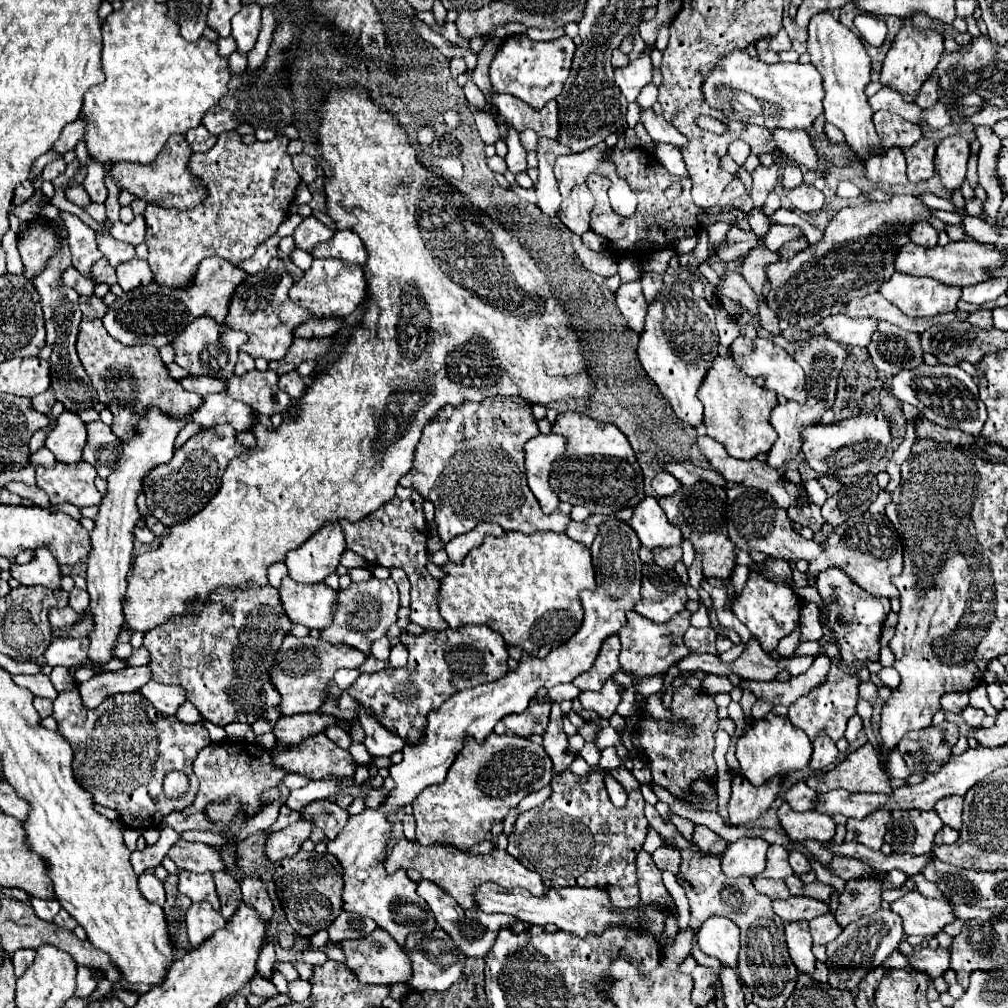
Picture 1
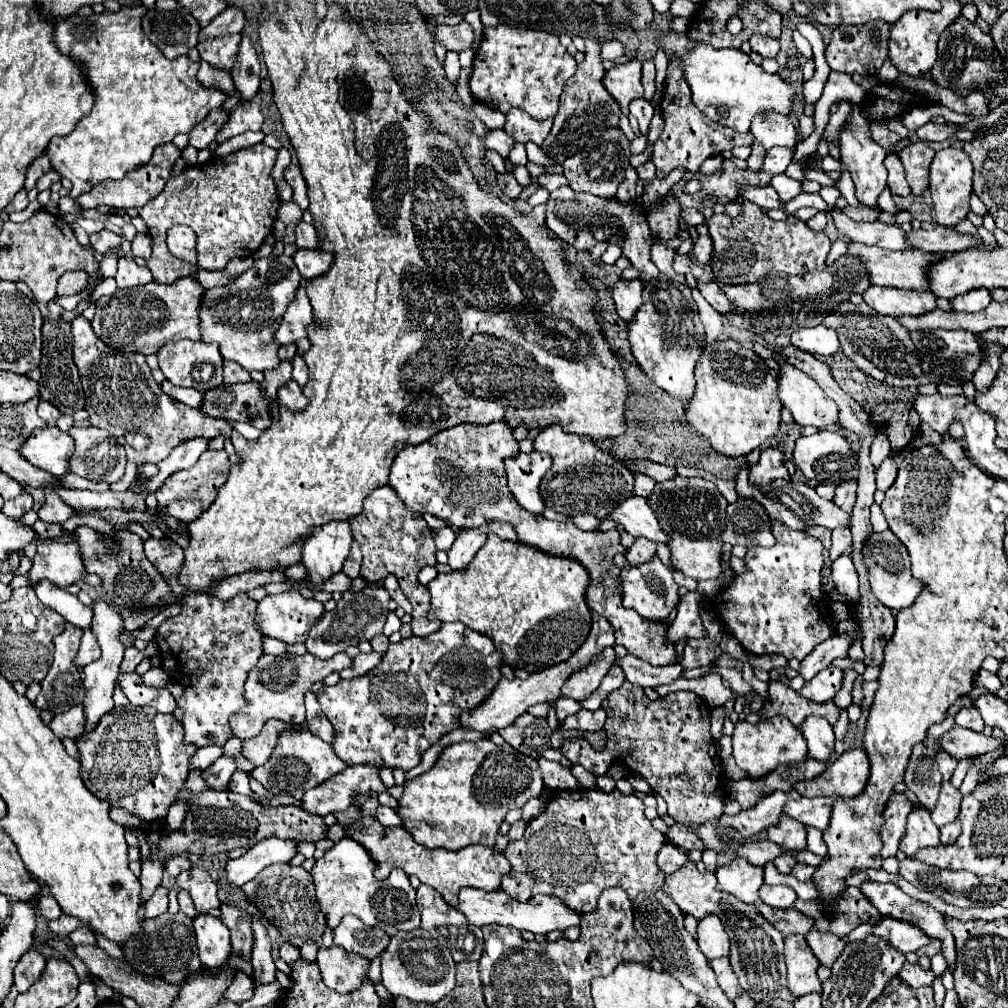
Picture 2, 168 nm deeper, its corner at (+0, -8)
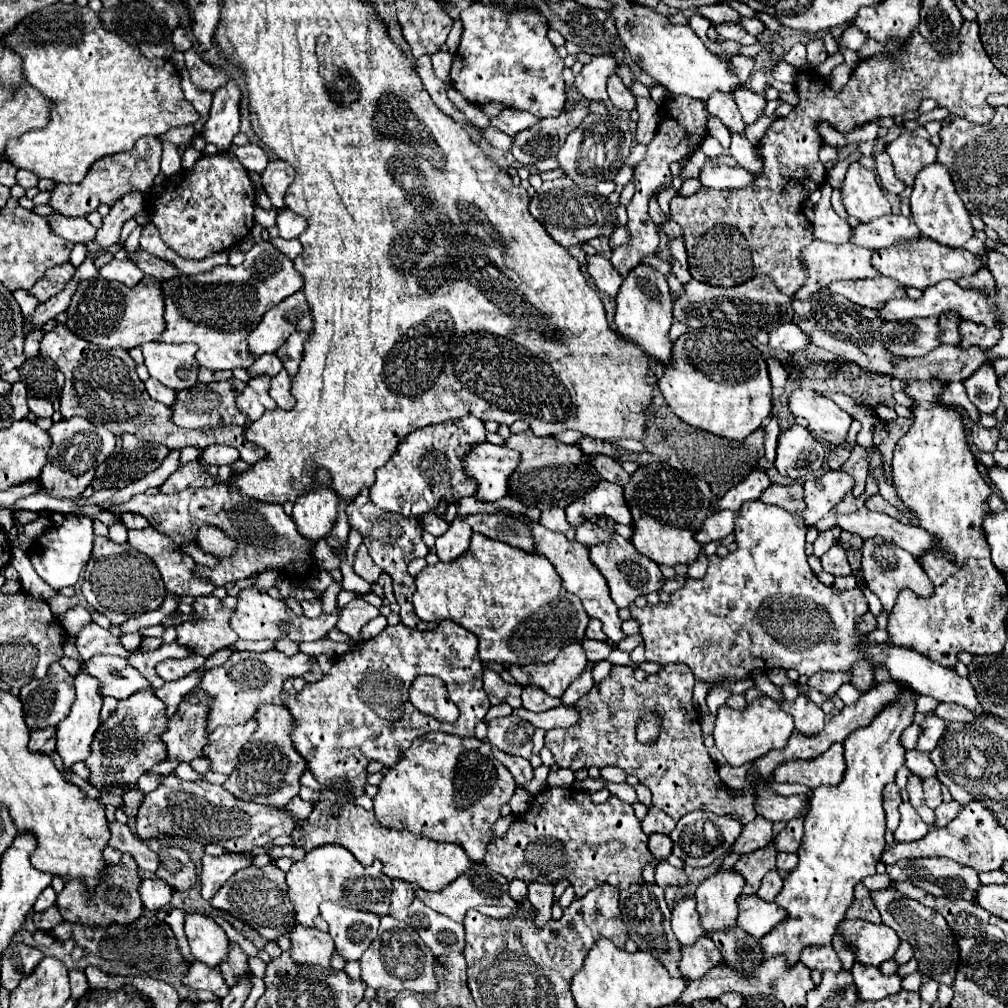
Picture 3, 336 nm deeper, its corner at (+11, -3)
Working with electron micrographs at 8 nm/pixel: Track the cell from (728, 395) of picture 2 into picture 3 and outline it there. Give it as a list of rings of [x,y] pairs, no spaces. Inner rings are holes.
[[[700,328],[684,332],[672,346],[672,368],[664,368],[664,374],[656,386],[678,418],[690,426],[732,440],[744,440],[748,434],[758,430],[772,412],[772,386],[762,352],[748,340],[740,340],[734,332],[722,328]]]

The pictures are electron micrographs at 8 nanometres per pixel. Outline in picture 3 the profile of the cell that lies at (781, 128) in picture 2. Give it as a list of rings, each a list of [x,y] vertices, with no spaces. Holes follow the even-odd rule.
[[[740,88],[740,92],[736,92],[734,100],[736,100],[738,110],[742,114],[742,120],[746,124],[752,124],[752,122],[756,122],[756,118],[762,116],[762,110],[764,110],[764,104],[766,104],[764,96],[752,92],[750,88]]]

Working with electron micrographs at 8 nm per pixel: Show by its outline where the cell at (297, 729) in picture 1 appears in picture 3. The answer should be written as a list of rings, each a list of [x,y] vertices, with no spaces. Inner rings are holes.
[[[252,718],[244,726],[216,728],[214,732],[210,732],[202,756],[210,762],[212,772],[230,774],[236,768],[240,748],[244,746],[244,742],[248,742],[254,730],[256,730],[256,720]]]

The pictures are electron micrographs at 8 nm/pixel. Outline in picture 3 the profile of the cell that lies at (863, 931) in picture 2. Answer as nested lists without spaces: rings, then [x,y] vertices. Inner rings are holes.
[[[858,962],[852,966],[852,976],[854,976],[854,984],[856,984],[858,1002],[882,1000],[890,994],[900,992],[900,984],[902,984],[902,978],[898,978],[896,974],[884,976],[878,968],[862,966]]]

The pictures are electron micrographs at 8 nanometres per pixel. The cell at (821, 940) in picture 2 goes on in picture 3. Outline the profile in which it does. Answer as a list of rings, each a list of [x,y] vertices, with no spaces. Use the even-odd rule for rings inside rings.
[[[832,944],[828,946],[808,946],[804,948],[802,956],[800,956],[800,962],[810,968],[810,970],[818,970],[818,972],[840,972],[842,970],[842,962],[836,954],[836,950],[832,948]]]

